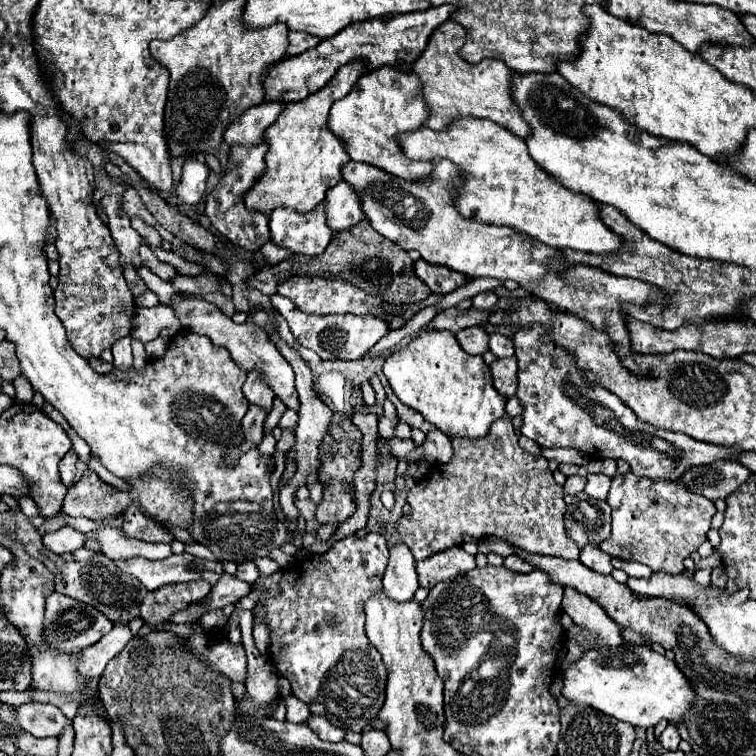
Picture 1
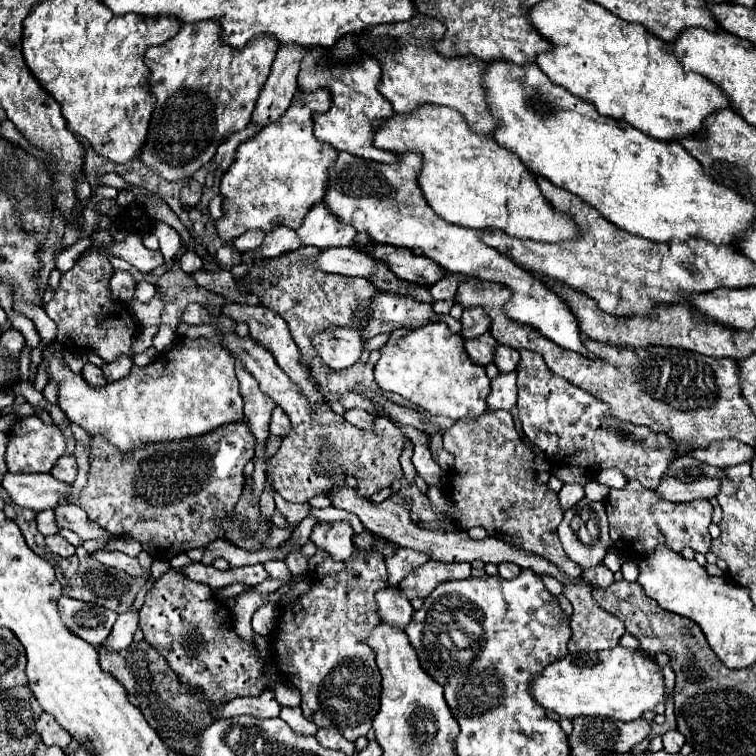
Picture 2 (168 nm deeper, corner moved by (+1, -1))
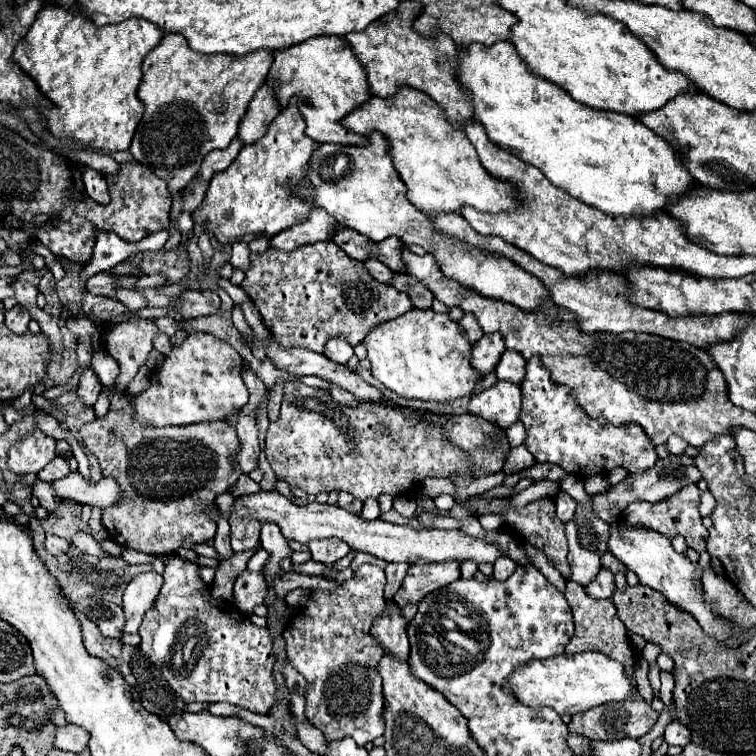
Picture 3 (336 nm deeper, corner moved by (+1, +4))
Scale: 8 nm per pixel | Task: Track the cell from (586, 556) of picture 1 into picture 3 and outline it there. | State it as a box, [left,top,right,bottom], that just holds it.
[586,570,614,598]

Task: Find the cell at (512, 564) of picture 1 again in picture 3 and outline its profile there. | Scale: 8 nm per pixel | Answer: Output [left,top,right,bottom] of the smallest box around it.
[494,556,516,580]

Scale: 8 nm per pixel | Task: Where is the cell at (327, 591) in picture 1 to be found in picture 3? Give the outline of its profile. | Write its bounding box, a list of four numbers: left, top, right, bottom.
[282,564,386,746]

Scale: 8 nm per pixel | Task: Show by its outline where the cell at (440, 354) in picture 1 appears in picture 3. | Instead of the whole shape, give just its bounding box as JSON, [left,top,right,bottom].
[364,308,482,402]

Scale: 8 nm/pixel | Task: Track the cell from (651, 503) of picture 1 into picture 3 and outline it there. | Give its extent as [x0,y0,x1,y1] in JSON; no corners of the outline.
[618,484,708,552]

